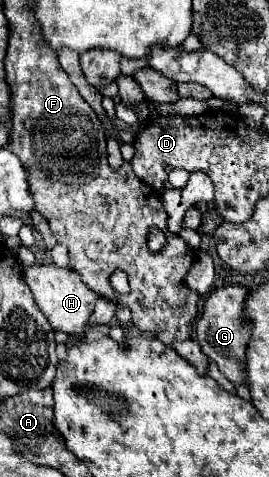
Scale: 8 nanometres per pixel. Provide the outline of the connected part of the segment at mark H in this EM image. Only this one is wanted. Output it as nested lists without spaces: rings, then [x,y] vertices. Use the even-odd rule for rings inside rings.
[[[30,266],[24,272],[24,280],[32,290],[32,296],[36,300],[36,304],[40,306],[40,310],[44,312],[44,316],[50,320],[54,330],[62,330],[66,334],[72,336],[80,336],[94,312],[94,304],[98,300],[98,296],[94,292],[90,292],[90,288],[82,282],[82,278],[66,268],[58,268],[58,266]]]

